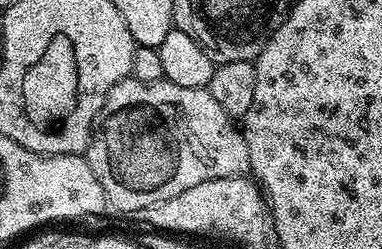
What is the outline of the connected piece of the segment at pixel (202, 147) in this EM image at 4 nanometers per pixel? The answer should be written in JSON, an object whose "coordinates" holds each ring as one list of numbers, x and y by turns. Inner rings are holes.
{"coordinates":[[128,79,114,85,91,130,85,156,105,191,108,206,127,215,173,199,173,195,181,195,181,191,189,191,197,183,243,175,251,168,242,128,218,105,211,92,207,88,177,87,177,83,166,79,157,83]]}

